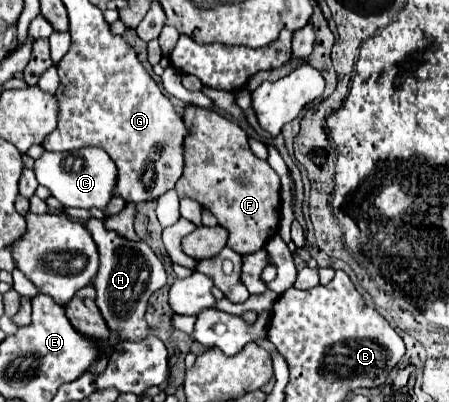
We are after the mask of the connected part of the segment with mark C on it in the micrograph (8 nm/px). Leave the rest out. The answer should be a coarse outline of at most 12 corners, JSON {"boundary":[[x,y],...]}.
{"boundary":[[85,146],[35,160],[41,186],[71,208],[105,210],[111,156]]}

